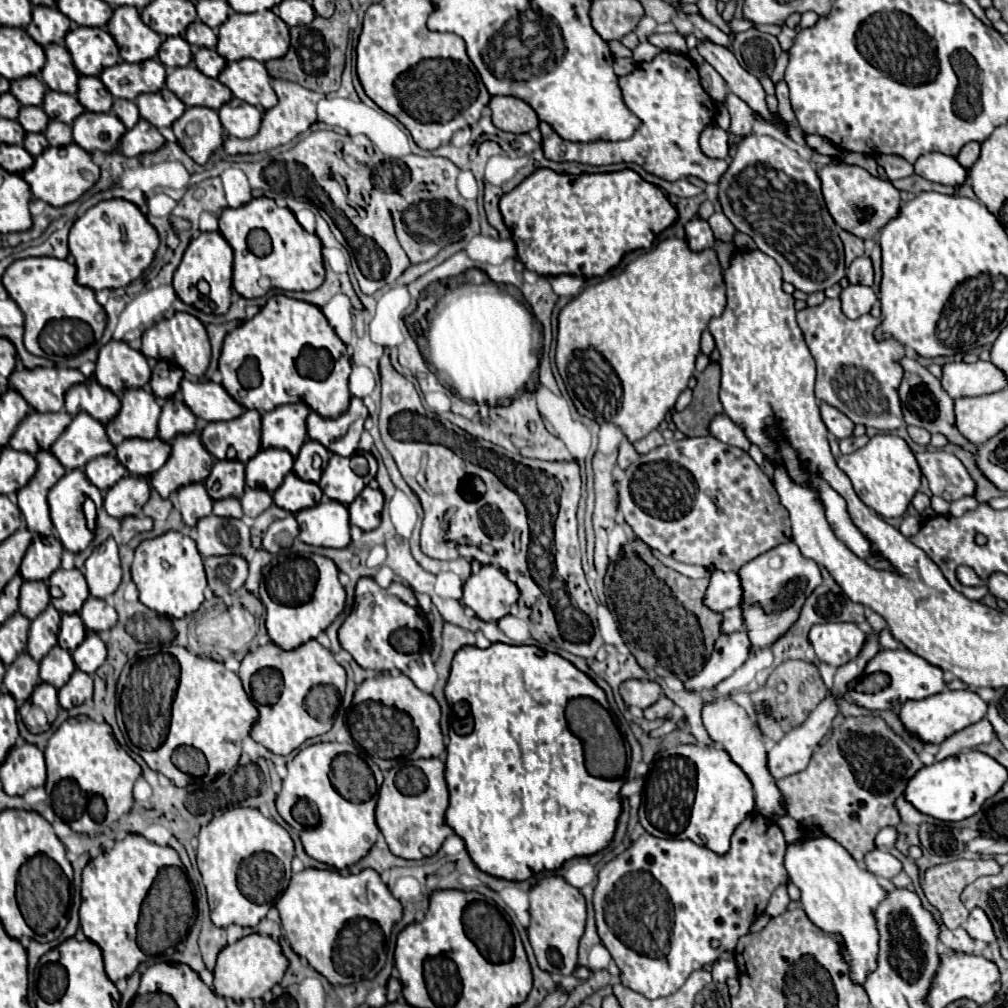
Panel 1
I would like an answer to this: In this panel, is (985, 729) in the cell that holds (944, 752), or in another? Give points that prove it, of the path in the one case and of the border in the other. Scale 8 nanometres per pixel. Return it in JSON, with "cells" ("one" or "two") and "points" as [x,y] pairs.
{"cells":"one","points":[[964,734]]}

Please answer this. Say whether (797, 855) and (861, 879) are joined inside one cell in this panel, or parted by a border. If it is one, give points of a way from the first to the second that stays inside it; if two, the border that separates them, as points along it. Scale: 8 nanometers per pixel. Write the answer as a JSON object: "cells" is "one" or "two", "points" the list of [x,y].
{"cells":"one","points":[[816,870]]}

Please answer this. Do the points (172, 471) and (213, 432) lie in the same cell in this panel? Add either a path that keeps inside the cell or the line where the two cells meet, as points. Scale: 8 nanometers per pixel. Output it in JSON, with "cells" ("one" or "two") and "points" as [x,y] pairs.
{"cells":"two","points":[[199,432],[203,446],[207,449],[207,452],[209,452],[209,454],[212,454],[214,456],[215,460]]}

